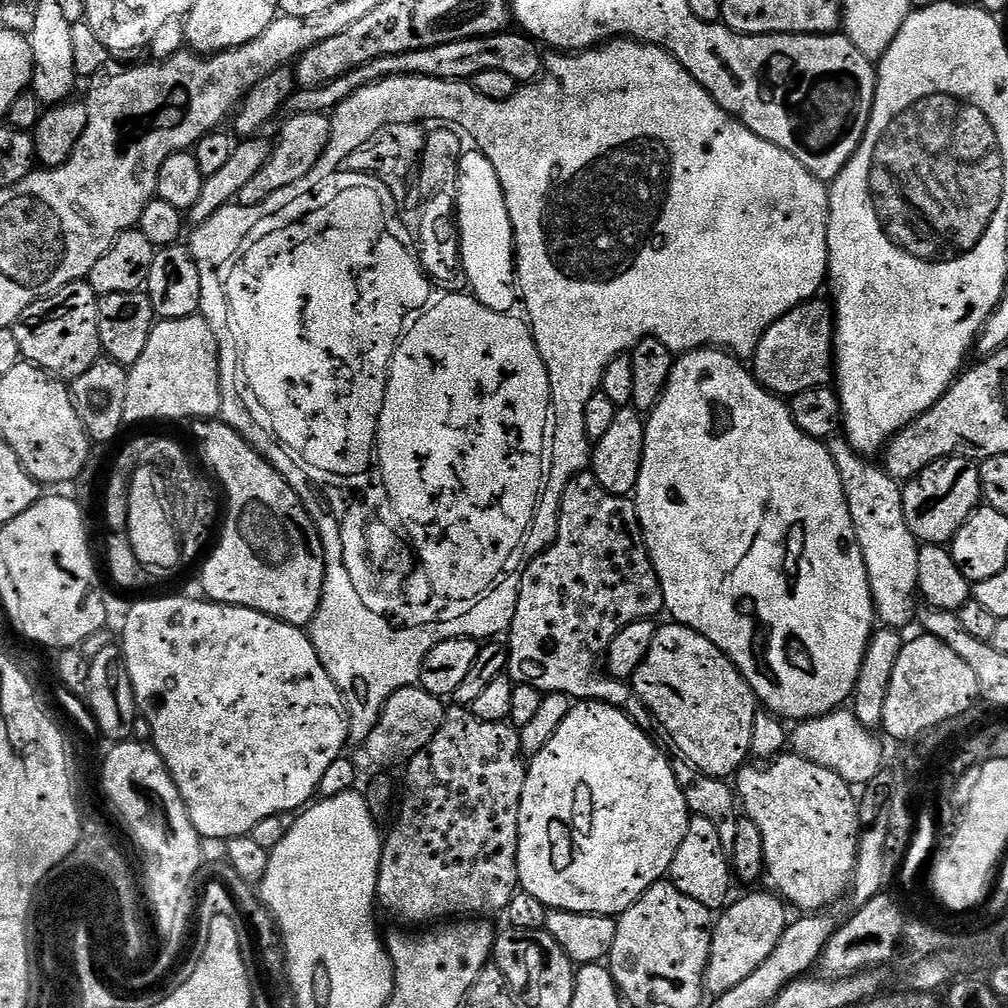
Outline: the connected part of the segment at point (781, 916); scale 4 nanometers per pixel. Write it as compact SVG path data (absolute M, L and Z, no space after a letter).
M752 892L741 900L733 899L719 913L712 929L712 949L704 975L707 991L713 997L734 990L738 982L750 978L750 974L754 974L754 970L758 970L758 966L762 966L762 962L774 954L778 938L782 938L787 930L790 923L789 909L779 895L768 892Z

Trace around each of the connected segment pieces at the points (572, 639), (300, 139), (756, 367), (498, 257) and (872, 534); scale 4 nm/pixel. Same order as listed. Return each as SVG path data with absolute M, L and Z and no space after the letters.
M591 471L580 472L564 487L556 539L524 567L520 576L518 602L512 626L506 633L506 675L513 685L529 684L545 694L557 692L572 697L576 702L596 700L614 706L625 712L647 736L655 737L658 732L656 719L646 702L638 698L631 683L615 680L603 671L596 672L596 667L599 664L601 667L608 643L623 628L639 620L652 620L663 612L662 586L644 545L644 532L640 528L640 519L636 517L635 503L629 497L610 494Z
M315 112L314 114L292 114L287 117L289 120L280 128L280 137L272 144L270 158L266 158L266 166L254 174L254 179L242 186L238 202L242 206L258 206L270 198L270 194L278 194L278 190L286 190L286 186L294 186L302 178L318 166L322 154L332 137L332 122L325 113Z
M824 298L808 300L790 310L762 338L750 367L756 380L768 392L781 398L802 394L802 390L825 387L834 376L834 337L836 322L829 301Z
M466 148L458 151L454 157L456 174L461 178L472 175L472 182L465 182L460 194L460 202L472 206L472 216L463 217L462 247L465 250L480 248L480 264L468 263L470 280L474 282L474 290L480 299L485 302L495 301L496 288L503 284L513 283L514 280L514 245L512 242L512 223L510 222L510 209L506 206L506 194L502 190L502 182L498 182L498 170L494 162L486 158L480 148Z
M843 434L833 436L827 441L827 446L834 458L838 478L842 478L846 506L854 522L854 534L858 538L862 558L866 562L866 574L879 623L885 628L904 630L918 616L918 554L922 545L906 522L901 481L892 479L879 463L852 449L847 436Z

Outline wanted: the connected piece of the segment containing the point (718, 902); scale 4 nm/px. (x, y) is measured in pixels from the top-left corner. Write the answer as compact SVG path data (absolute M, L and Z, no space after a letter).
M692 816L688 822L686 838L682 838L682 846L678 846L678 854L674 854L670 882L686 898L694 898L694 902L702 902L709 910L720 910L729 903L728 891L734 885L734 873L730 863L730 854L725 850L722 838L718 838L718 826L701 816Z

